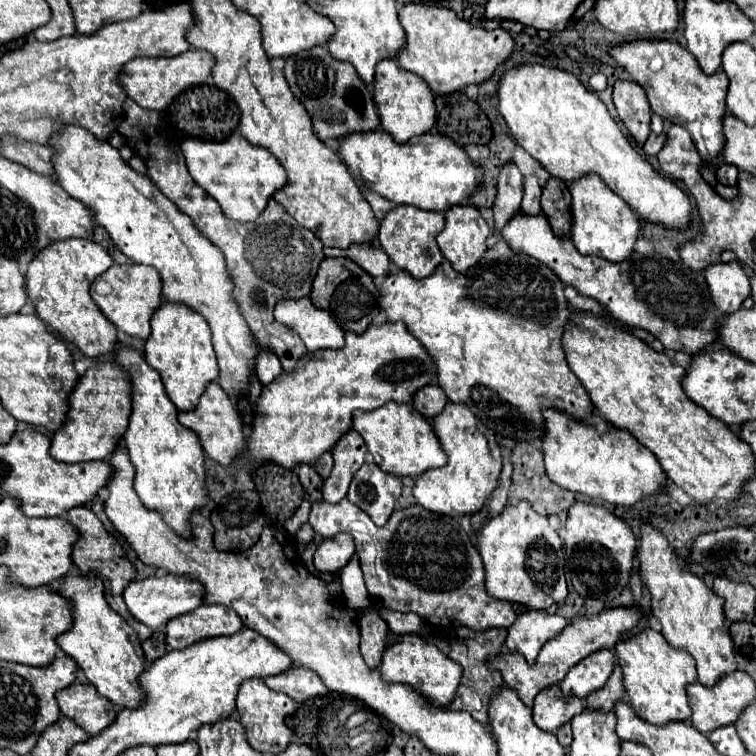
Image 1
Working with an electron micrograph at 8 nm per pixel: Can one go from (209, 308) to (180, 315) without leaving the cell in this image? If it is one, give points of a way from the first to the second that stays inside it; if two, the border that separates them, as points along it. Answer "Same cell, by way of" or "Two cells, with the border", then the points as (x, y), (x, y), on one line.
Two cells, with the border (164, 300), (189, 306), (205, 318), (211, 330), (212, 346), (217, 356), (219, 366), (218, 380)

